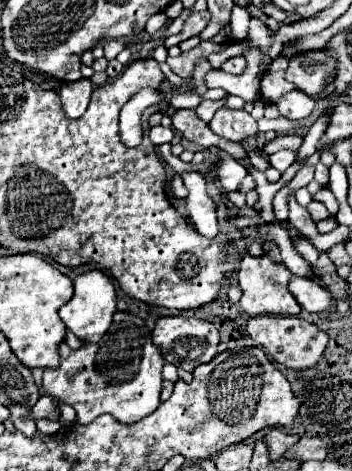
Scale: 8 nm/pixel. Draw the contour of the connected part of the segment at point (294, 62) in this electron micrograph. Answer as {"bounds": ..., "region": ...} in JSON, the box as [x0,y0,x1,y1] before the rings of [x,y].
{"bounds":[286,49,336,97],"region":[[[326,49],[306,51],[290,59],[286,79],[310,97],[320,95],[336,77],[336,59]]]}

